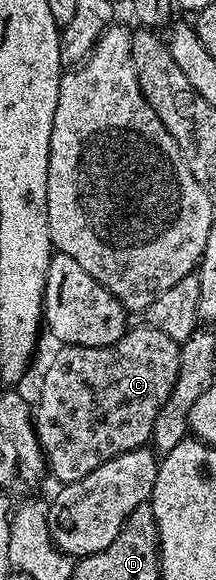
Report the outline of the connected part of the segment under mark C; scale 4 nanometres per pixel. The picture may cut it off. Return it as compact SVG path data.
M146 326L138 327L128 327L123 337L109 346L90 348L89 346L72 344L60 347L58 349L60 352L52 358L51 365L43 372L43 381L39 384L39 405L36 403L33 408L33 423L39 445L43 447L46 467L49 469L50 475L52 472L59 479L58 483L60 485L72 484L81 478L85 478L85 474L97 470L97 466L101 466L129 450L144 447L151 439L151 431L153 430L153 422L157 418L157 410L169 398L169 390L173 390L173 386L177 382L177 370L181 366L181 358L179 357L180 341L169 338L169 334L161 334L161 330L153 330Z

